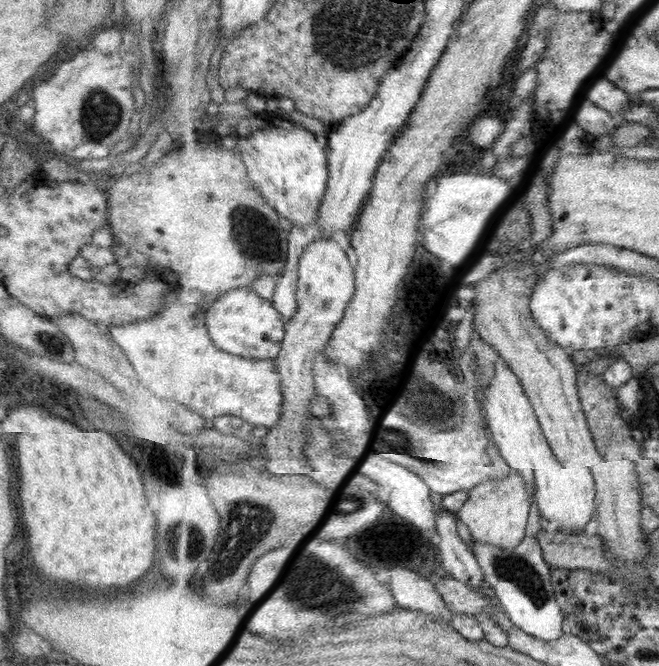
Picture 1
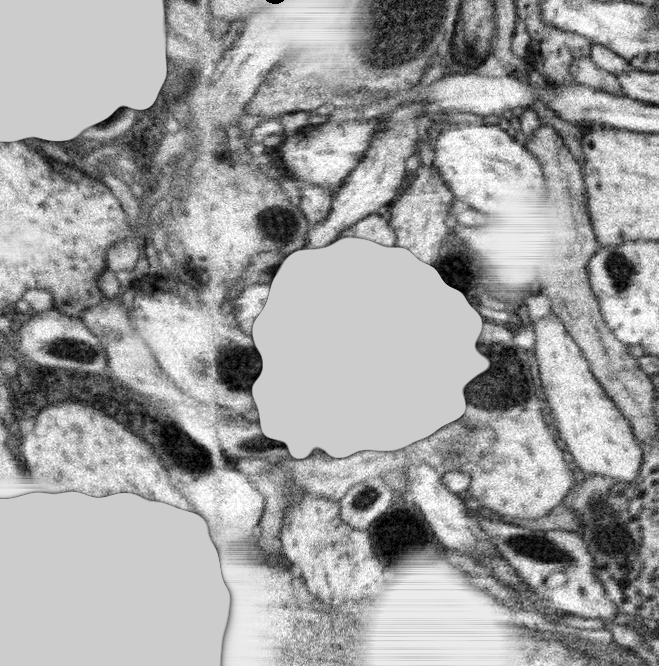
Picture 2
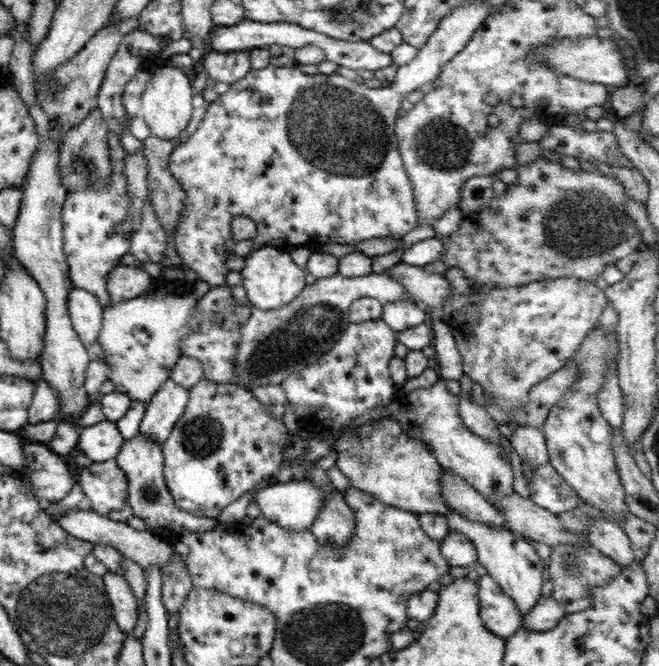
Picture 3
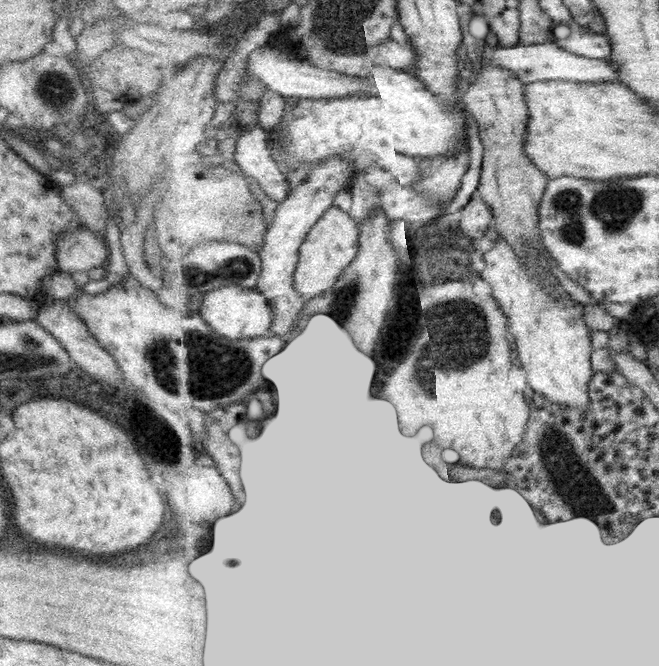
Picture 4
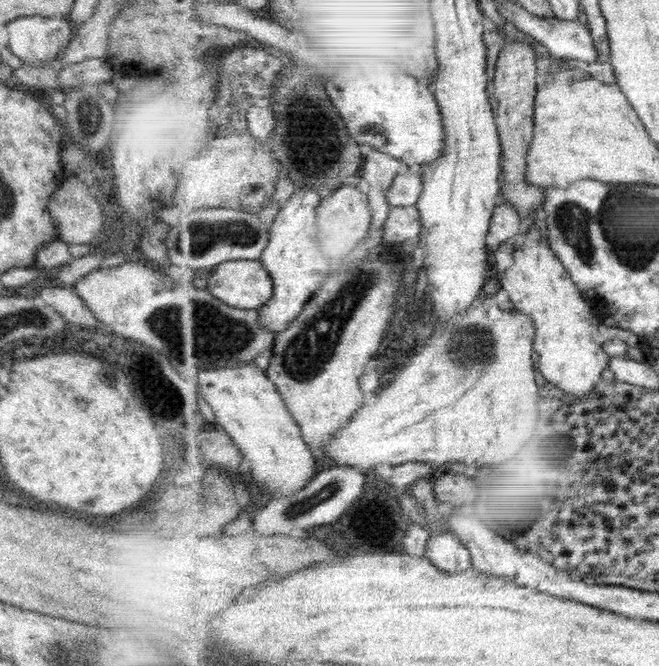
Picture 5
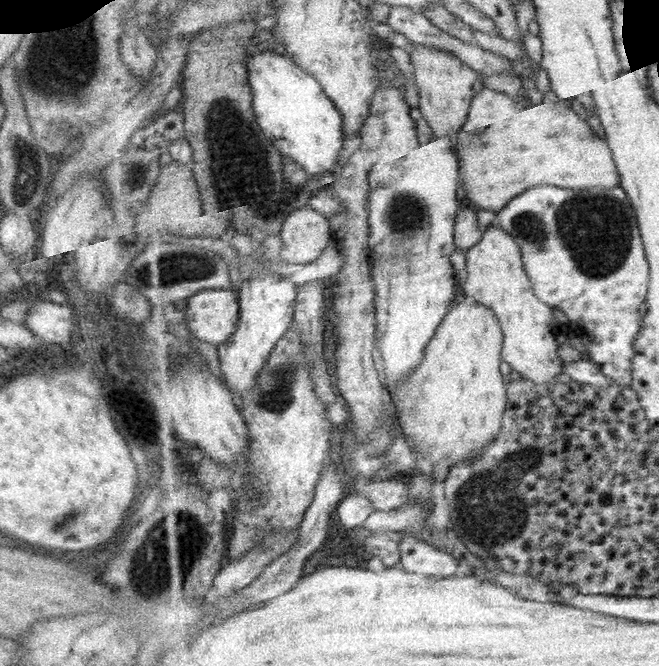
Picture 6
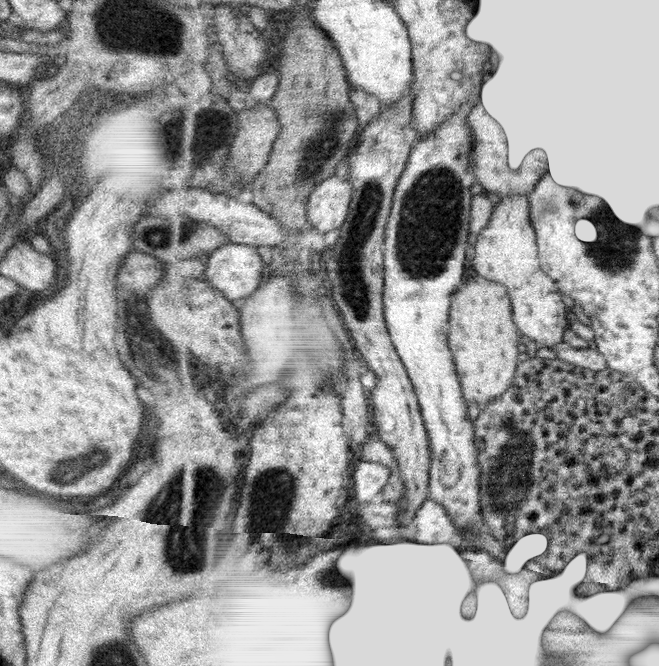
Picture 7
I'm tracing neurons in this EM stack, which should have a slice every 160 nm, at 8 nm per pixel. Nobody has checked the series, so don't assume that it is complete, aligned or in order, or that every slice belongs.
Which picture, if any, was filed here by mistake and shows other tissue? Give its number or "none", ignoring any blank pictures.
3

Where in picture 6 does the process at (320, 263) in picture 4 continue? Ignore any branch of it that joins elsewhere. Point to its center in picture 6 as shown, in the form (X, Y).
(306, 234)

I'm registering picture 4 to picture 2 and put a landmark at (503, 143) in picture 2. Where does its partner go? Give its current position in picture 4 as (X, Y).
(456, 105)

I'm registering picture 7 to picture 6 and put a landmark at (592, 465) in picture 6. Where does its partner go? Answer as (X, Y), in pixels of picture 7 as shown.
(599, 447)

